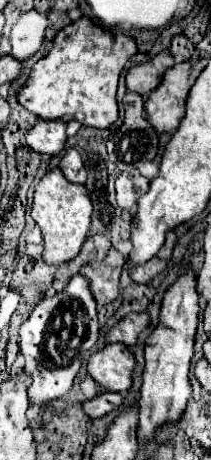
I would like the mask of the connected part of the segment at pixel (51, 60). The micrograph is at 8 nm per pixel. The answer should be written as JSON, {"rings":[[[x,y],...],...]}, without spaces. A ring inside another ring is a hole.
{"rings":[[[81,17],[55,35],[53,49],[33,65],[31,77],[17,99],[41,119],[79,121],[81,125],[107,129],[119,119],[117,81],[125,63],[135,53],[135,39],[105,31],[89,17]]]}

